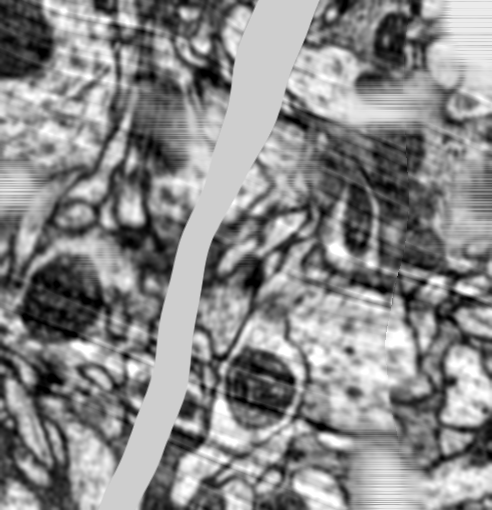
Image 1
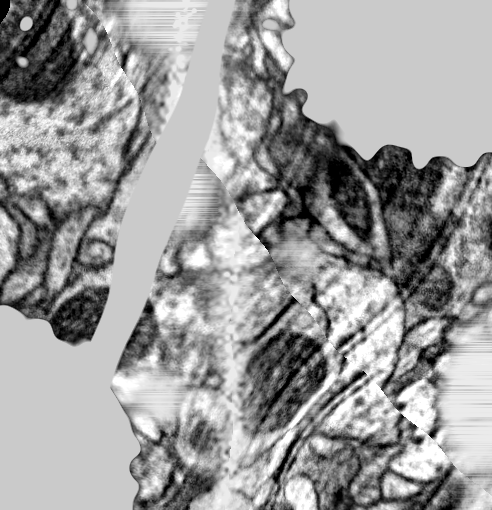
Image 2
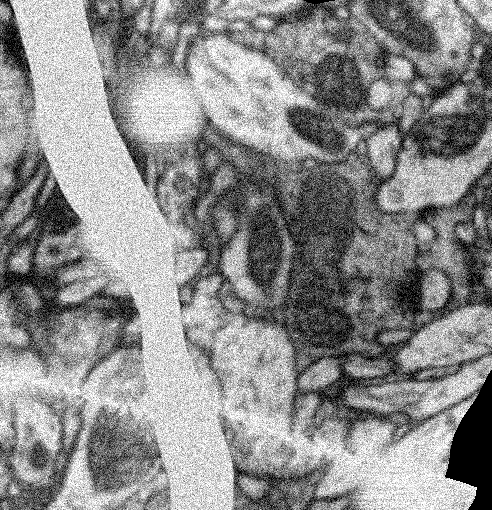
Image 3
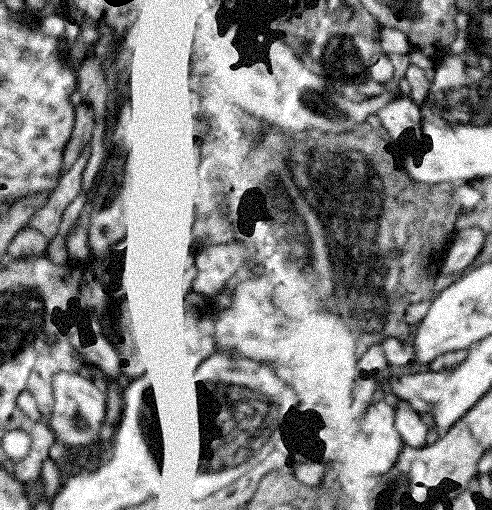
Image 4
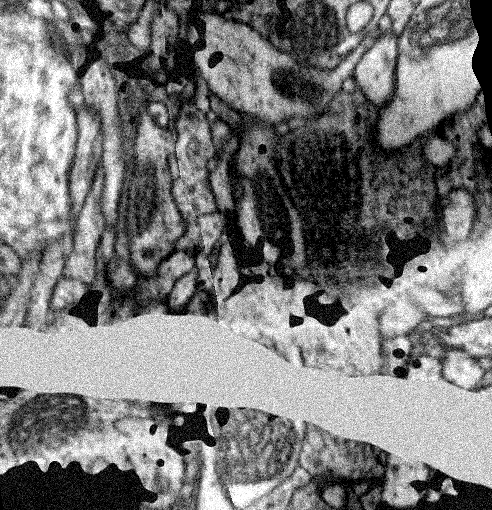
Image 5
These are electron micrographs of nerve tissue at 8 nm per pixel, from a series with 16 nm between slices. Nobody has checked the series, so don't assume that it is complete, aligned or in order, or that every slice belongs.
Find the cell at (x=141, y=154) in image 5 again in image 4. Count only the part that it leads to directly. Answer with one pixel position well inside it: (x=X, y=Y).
(x=115, y=205)

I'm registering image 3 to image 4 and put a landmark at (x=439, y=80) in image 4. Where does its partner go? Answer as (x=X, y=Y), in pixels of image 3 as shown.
(x=434, y=108)

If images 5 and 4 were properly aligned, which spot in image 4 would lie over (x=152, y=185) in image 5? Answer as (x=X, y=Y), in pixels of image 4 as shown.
(x=122, y=169)

